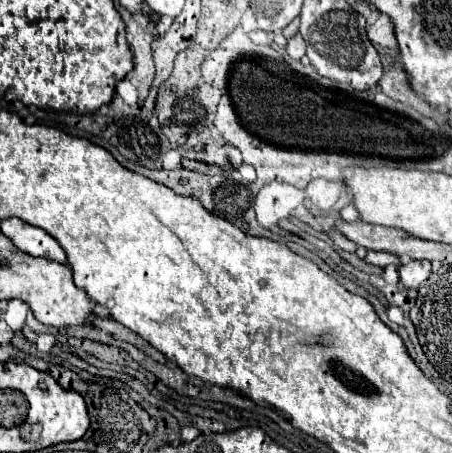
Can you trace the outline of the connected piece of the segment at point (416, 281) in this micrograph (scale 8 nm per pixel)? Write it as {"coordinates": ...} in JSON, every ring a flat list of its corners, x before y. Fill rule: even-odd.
{"coordinates":[[408,261,398,267,400,281,406,287,420,287,430,275,430,261]]}

